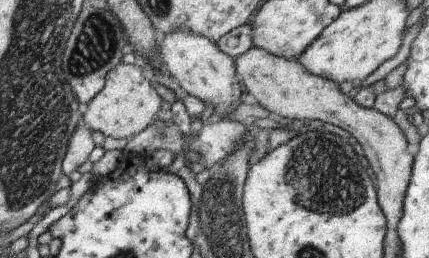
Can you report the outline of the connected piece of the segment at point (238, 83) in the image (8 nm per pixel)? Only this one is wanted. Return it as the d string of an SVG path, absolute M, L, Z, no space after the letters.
M181 27L180 30L166 35L166 40L160 46L160 58L165 70L174 78L178 79L183 89L183 94L196 96L206 106L213 105L214 114L221 118L230 118L230 115L242 104L240 97L243 82L238 74L236 58L226 54L218 42L194 34L192 30Z

